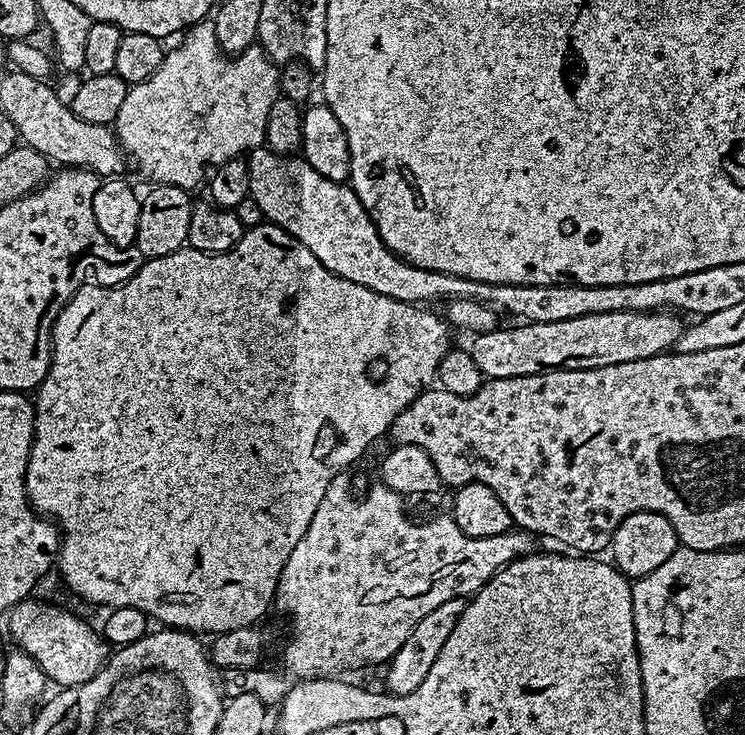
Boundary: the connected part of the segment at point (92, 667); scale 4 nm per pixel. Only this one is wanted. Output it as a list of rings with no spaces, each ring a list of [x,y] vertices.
[[[37,598],[18,602],[6,613],[8,632],[19,651],[34,658],[37,666],[44,671],[45,677],[61,689],[73,688],[90,682],[104,668],[110,655],[110,645],[99,631],[96,632],[80,616],[43,604]]]

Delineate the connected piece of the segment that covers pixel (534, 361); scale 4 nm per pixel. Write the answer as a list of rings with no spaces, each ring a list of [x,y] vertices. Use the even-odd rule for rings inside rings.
[[[655,310],[647,312],[614,312],[614,313],[598,313],[584,314],[581,317],[570,318],[566,321],[558,322],[542,322],[541,324],[520,322],[517,328],[504,328],[498,326],[489,332],[478,332],[471,337],[470,351],[474,362],[478,365],[478,370],[482,370],[482,374],[489,380],[501,380],[502,378],[522,378],[523,376],[533,376],[539,372],[553,372],[554,370],[598,370],[602,366],[618,366],[622,362],[638,362],[638,358],[654,358],[662,353],[675,349],[678,338],[685,330],[685,321],[680,321],[679,315],[673,314],[668,310]]]

